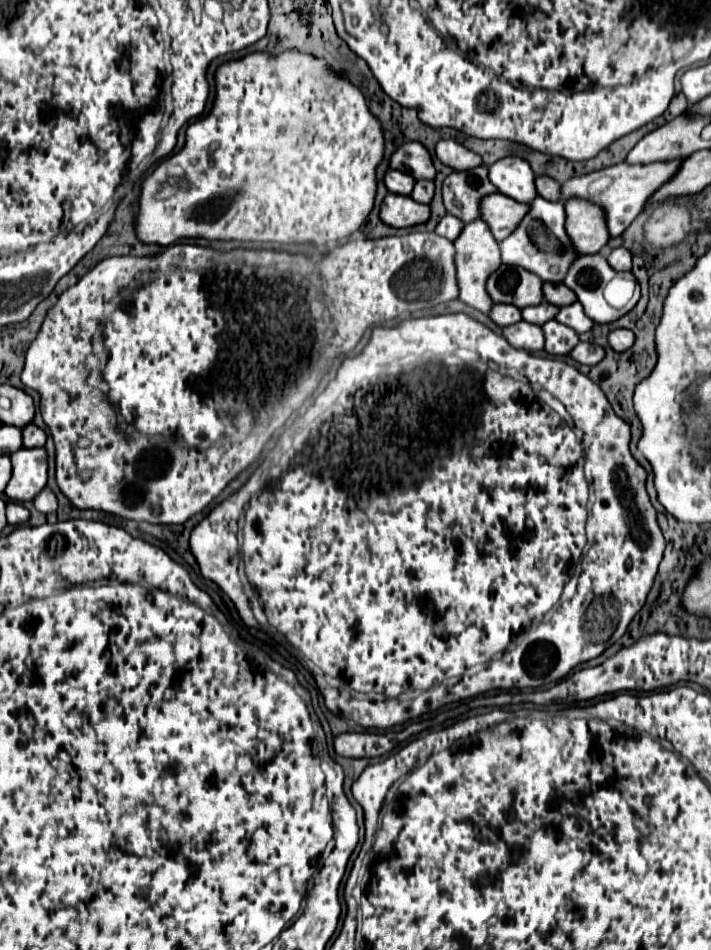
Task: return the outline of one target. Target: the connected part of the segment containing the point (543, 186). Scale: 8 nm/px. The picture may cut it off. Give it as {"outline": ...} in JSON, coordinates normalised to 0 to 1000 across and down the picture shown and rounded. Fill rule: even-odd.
{"outline":[[[755,185],[752,187],[752,196],[755,196],[755,204],[767,211],[775,211],[775,213],[783,213],[786,211],[786,194],[772,187],[772,185]]]}

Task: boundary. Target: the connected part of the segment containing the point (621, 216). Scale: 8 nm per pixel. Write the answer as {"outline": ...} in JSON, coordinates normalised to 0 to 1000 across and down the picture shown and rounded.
{"outline":[[[955,168],[947,171],[924,171],[924,173],[879,173],[871,171],[865,175],[857,177],[845,177],[840,181],[831,183],[820,183],[820,185],[806,185],[800,189],[795,189],[795,194],[789,194],[789,213],[795,215],[803,208],[817,208],[826,213],[834,213],[837,217],[842,217],[851,225],[851,236],[857,242],[857,248],[873,248],[876,242],[896,229],[896,225],[904,221],[910,208],[918,204],[918,198],[932,196],[955,177]]]}

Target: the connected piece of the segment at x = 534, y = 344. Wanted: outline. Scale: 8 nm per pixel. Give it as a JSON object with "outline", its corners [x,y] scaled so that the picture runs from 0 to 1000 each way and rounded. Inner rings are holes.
{"outline":[[[738,337],[707,345],[707,354],[713,356],[713,360],[722,366],[733,366],[733,368],[741,368],[741,371],[752,371],[752,368],[764,366],[761,345],[752,343],[752,341],[744,341]]]}

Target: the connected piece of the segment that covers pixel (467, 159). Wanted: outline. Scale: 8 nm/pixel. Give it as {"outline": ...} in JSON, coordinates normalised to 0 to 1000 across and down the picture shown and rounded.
{"outline":[[[617,147],[612,152],[612,162],[626,175],[637,179],[662,179],[668,175],[677,175],[677,164],[643,152],[640,147]]]}

